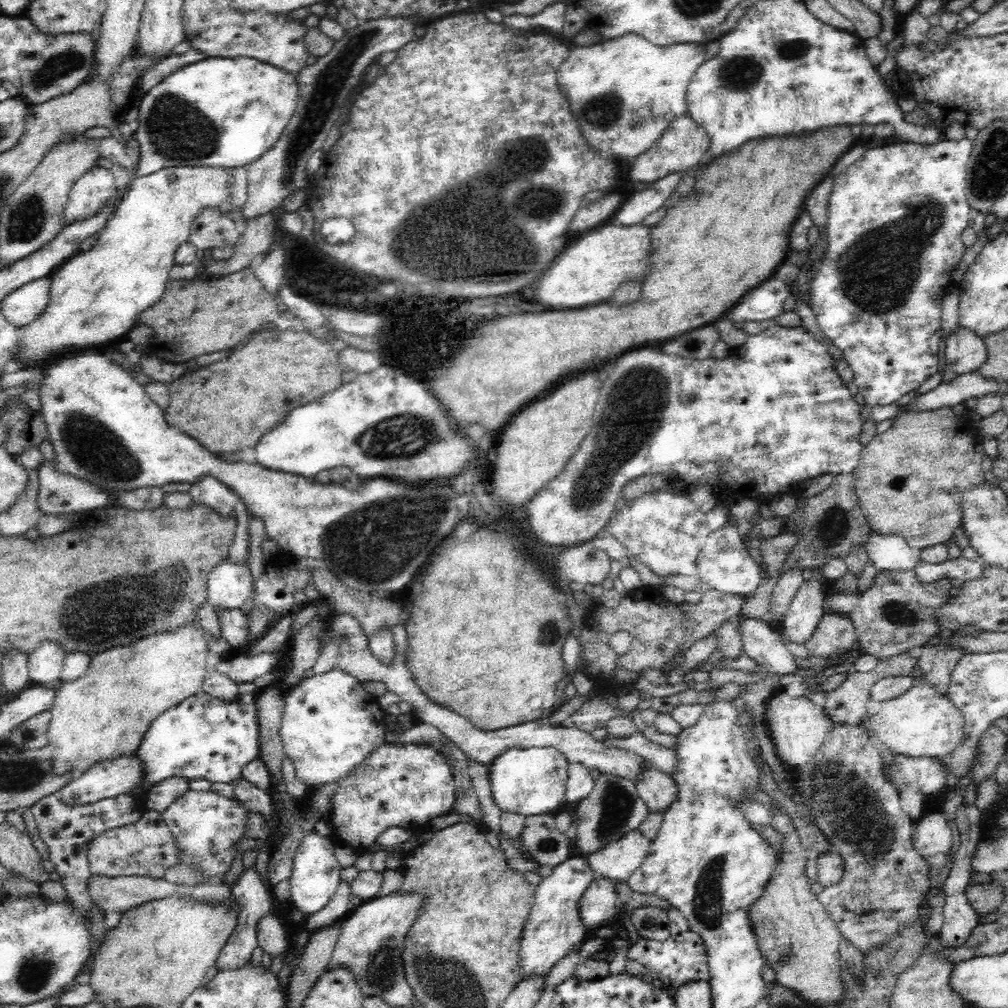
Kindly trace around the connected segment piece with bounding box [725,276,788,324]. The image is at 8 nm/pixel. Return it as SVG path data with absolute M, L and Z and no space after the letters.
M770 277L764 283L749 291L725 317L733 324L748 321L758 322L774 319L783 314L788 288L780 279Z

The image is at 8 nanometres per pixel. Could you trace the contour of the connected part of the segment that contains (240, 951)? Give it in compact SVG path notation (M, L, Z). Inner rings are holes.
M255 866L251 868L243 868L243 872L237 878L235 883L229 885L232 897L236 897L236 903L240 905L238 924L234 928L234 932L230 934L228 942L222 948L219 957L215 960L215 967L218 972L228 968L240 968L246 964L254 952L258 943L258 920L266 917L270 912L273 912L273 900L271 886L258 873Z

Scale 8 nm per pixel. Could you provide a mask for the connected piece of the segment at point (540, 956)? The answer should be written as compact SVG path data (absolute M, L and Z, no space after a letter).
M572 854L568 860L564 860L564 862L555 866L552 874L539 882L536 889L536 900L528 915L521 938L520 977L517 978L517 982L520 982L522 979L531 978L532 975L547 976L550 969L554 968L574 946L582 944L588 938L588 930L584 928L582 917L580 917L579 905L584 891L590 886L590 882L597 877L598 874L590 867L586 857L581 854Z

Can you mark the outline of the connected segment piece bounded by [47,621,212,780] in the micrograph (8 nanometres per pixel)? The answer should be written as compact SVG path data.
M192 621L173 631L154 633L132 644L93 655L88 672L76 680L63 682L50 707L51 721L47 735L48 744L52 746L50 761L53 772L57 776L73 776L76 780L94 764L123 756L136 757L136 750L152 721L164 710L201 691L212 660L208 653L209 640L208 632L197 621Z

